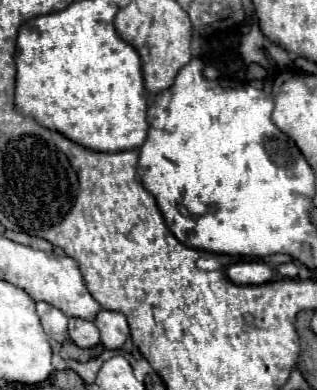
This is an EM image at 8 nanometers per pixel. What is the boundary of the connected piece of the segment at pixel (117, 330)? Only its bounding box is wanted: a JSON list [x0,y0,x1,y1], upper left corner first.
[97,310,129,350]

